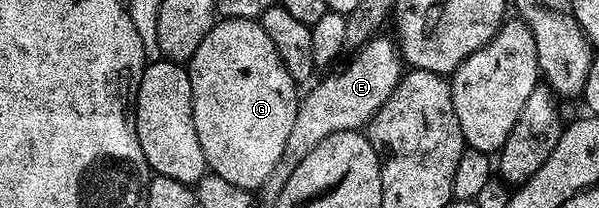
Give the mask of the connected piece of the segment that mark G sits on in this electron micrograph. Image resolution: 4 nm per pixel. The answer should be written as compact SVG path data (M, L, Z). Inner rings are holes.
M252 18L218 21L211 32L203 36L203 44L195 48L195 56L191 56L187 69L191 80L195 132L199 132L199 148L203 148L206 167L235 188L260 191L275 164L279 164L279 156L283 156L287 136L295 124L299 101L298 83L293 81L287 68L283 68L283 60L279 60L271 36L263 32L260 21Z

